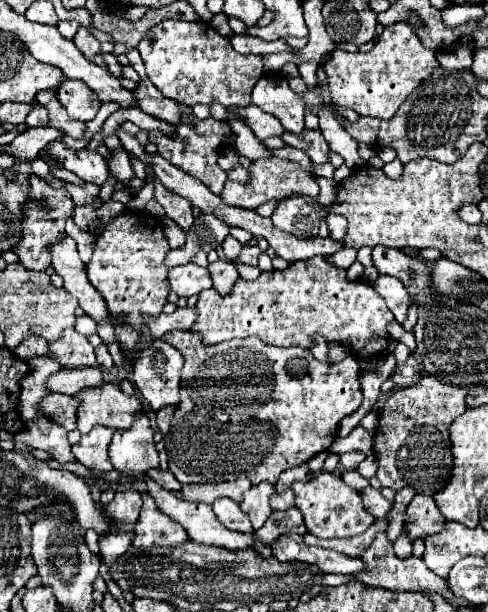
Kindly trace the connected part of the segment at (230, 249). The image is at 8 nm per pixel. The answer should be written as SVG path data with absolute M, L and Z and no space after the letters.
M230 235L229 238L225 239L225 242L223 242L221 246L223 246L223 252L225 252L225 256L227 256L229 260L237 258L239 252L241 252L241 249L243 248L243 245L239 244L235 238L231 238Z

